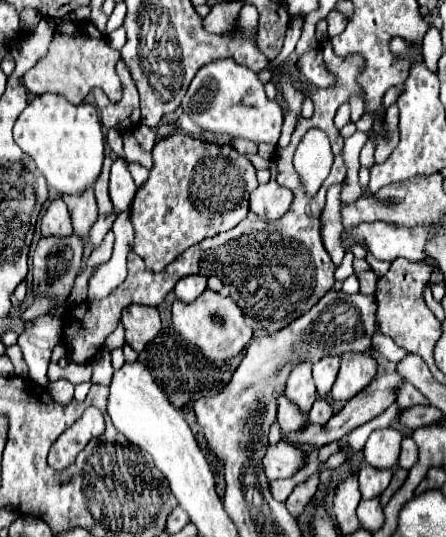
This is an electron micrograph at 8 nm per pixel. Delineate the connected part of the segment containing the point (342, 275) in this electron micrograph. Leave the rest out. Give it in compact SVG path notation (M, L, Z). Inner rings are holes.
M346 251L342 265L336 269L336 279L338 279L340 283L344 283L344 281L354 273L354 269L352 269L352 259L354 259L354 255L352 255L350 251Z

